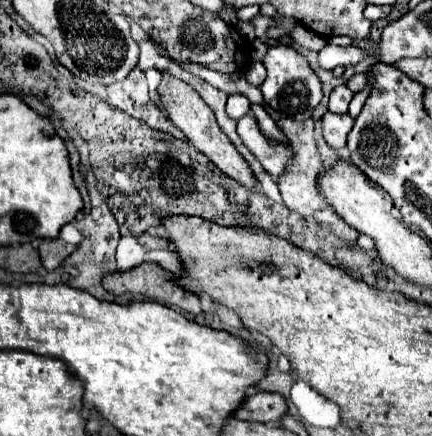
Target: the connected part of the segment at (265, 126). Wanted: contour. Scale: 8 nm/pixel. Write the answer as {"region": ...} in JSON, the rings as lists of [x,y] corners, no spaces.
{"region":[[[250,104],[250,110],[252,110],[252,114],[256,116],[258,126],[260,126],[260,132],[262,132],[262,134],[266,134],[266,138],[276,140],[278,144],[284,144],[284,142],[286,142],[286,138],[284,138],[284,136],[282,136],[282,132],[278,130],[276,122],[270,118],[270,114],[268,114],[260,104]]]}

